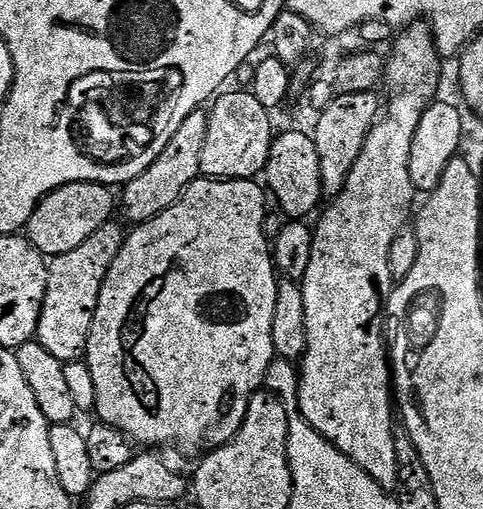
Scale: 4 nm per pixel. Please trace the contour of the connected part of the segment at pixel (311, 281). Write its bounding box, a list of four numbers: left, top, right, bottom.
[297,20,443,491]

